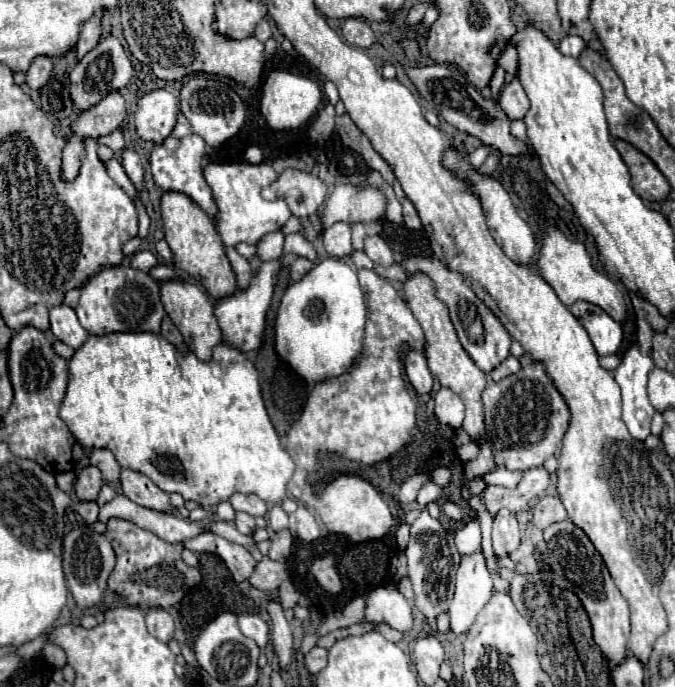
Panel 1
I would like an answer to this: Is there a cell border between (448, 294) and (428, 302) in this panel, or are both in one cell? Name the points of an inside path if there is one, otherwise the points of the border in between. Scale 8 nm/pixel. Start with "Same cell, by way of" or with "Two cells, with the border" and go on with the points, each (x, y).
Two cells, with the border (402, 284), (412, 275), (416, 275), (416, 273), (423, 273), (432, 280), (432, 283), (434, 283), (434, 293), (446, 306), (461, 346), (464, 347)

